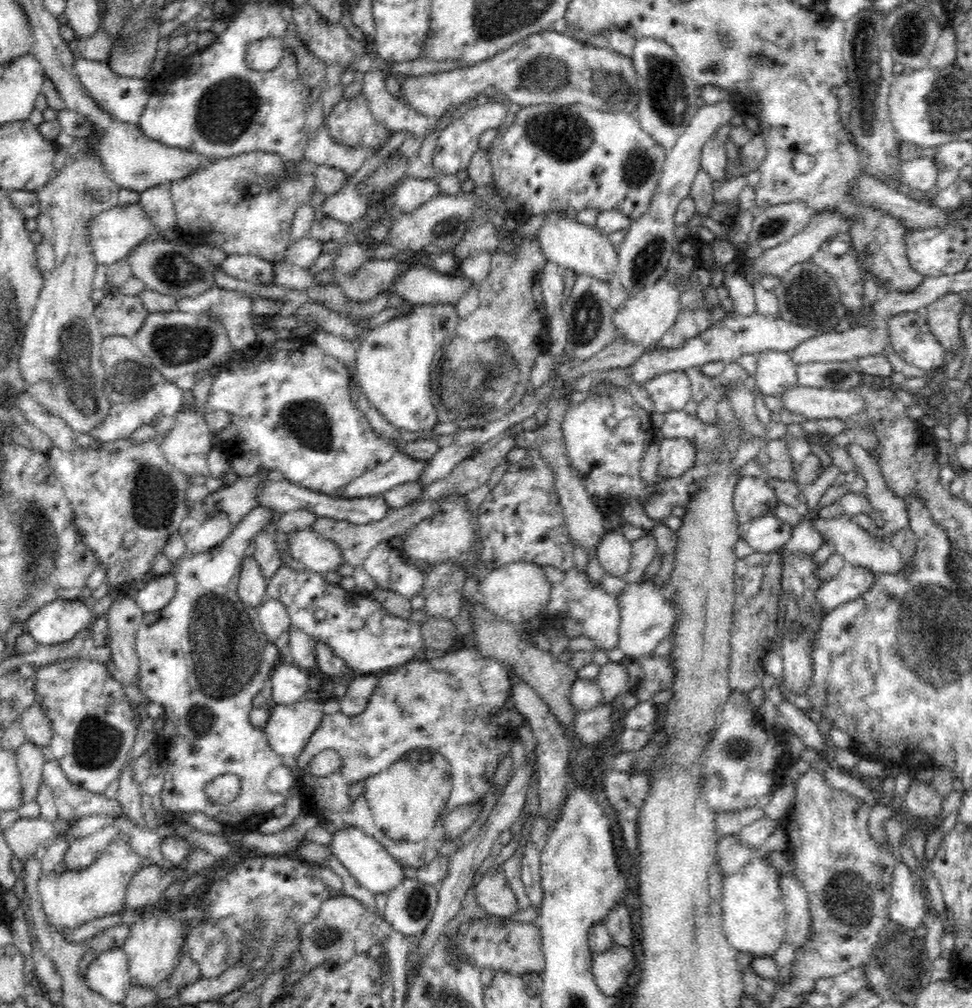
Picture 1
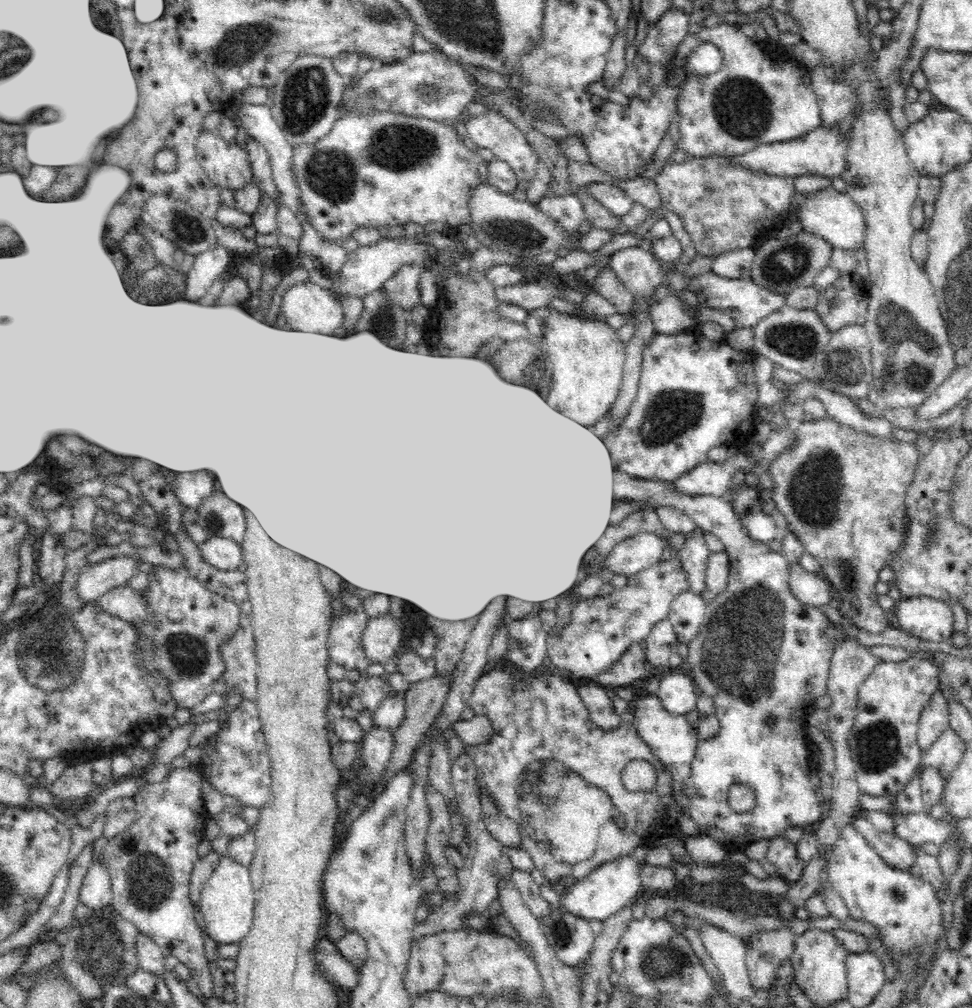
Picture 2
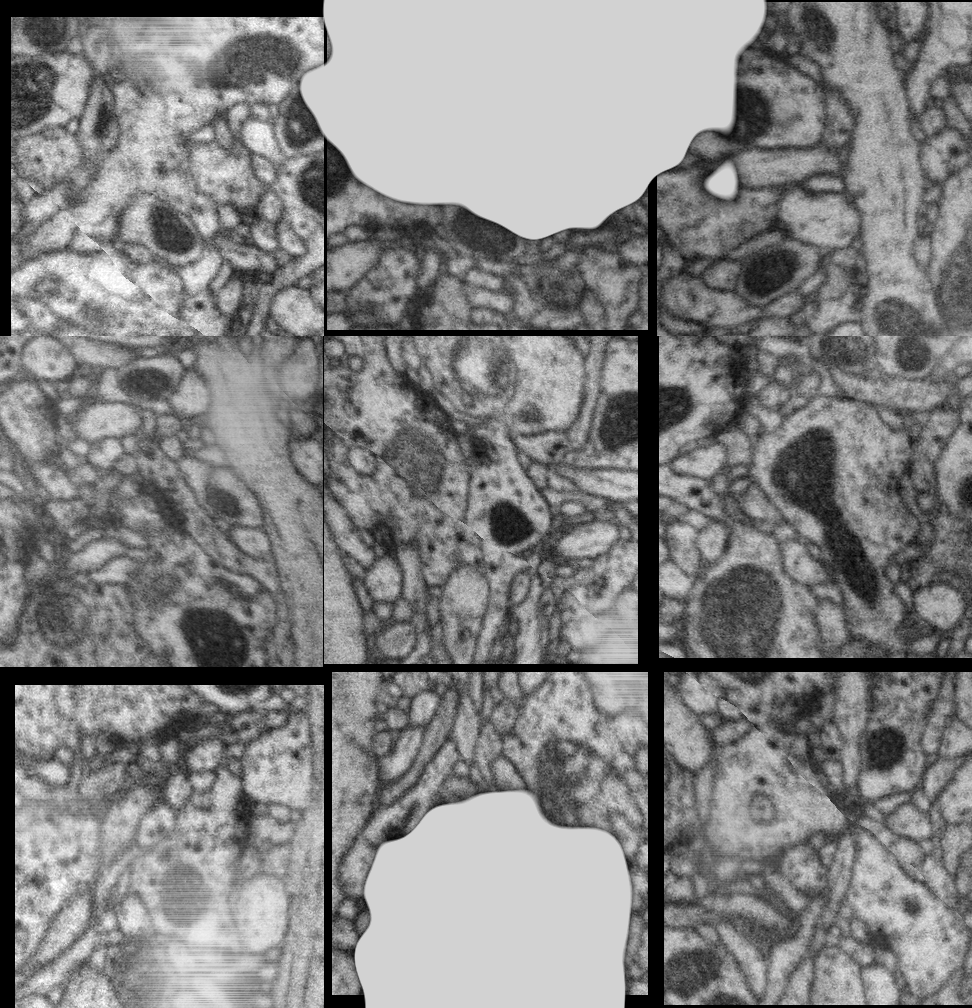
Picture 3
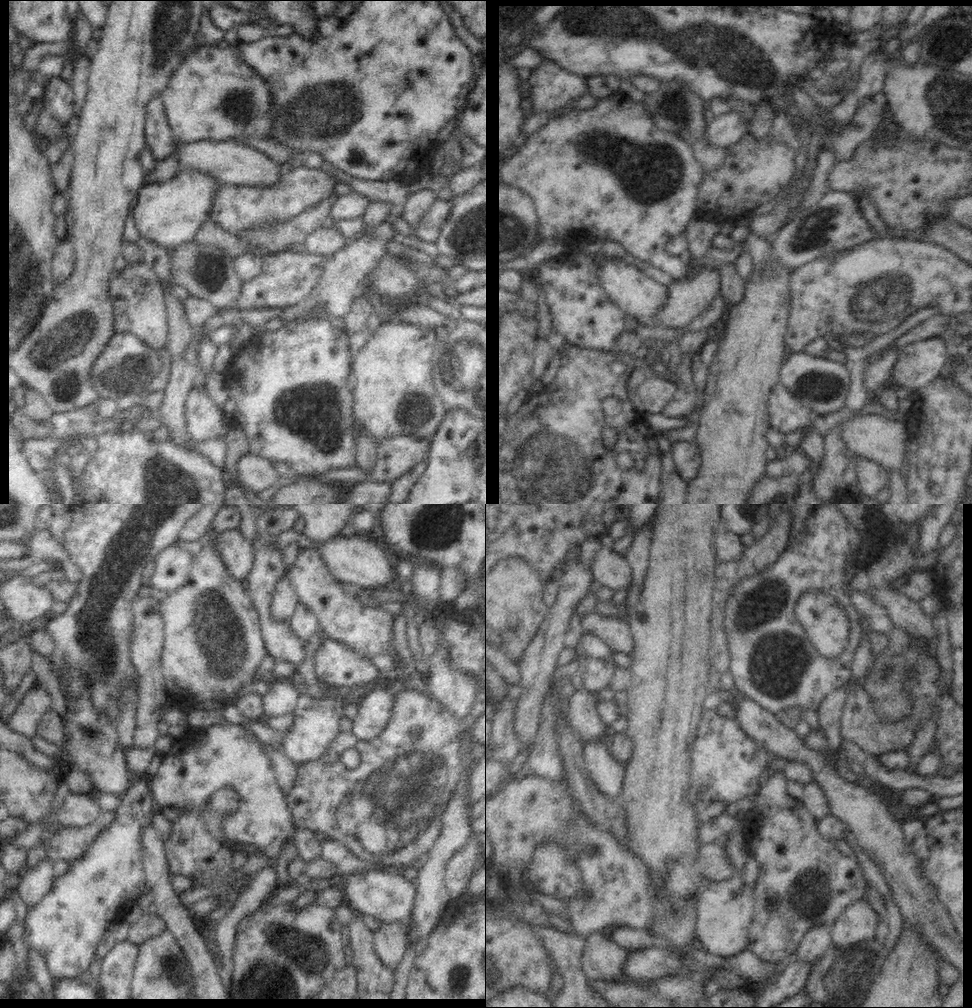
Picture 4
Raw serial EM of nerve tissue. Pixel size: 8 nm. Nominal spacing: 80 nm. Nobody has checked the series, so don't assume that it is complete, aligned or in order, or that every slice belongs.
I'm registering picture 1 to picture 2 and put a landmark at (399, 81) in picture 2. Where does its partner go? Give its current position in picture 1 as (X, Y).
(572, 62)

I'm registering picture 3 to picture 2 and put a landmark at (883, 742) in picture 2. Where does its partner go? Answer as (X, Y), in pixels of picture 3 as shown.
(892, 742)

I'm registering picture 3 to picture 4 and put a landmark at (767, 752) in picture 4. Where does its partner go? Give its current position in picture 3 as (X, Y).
(239, 751)

